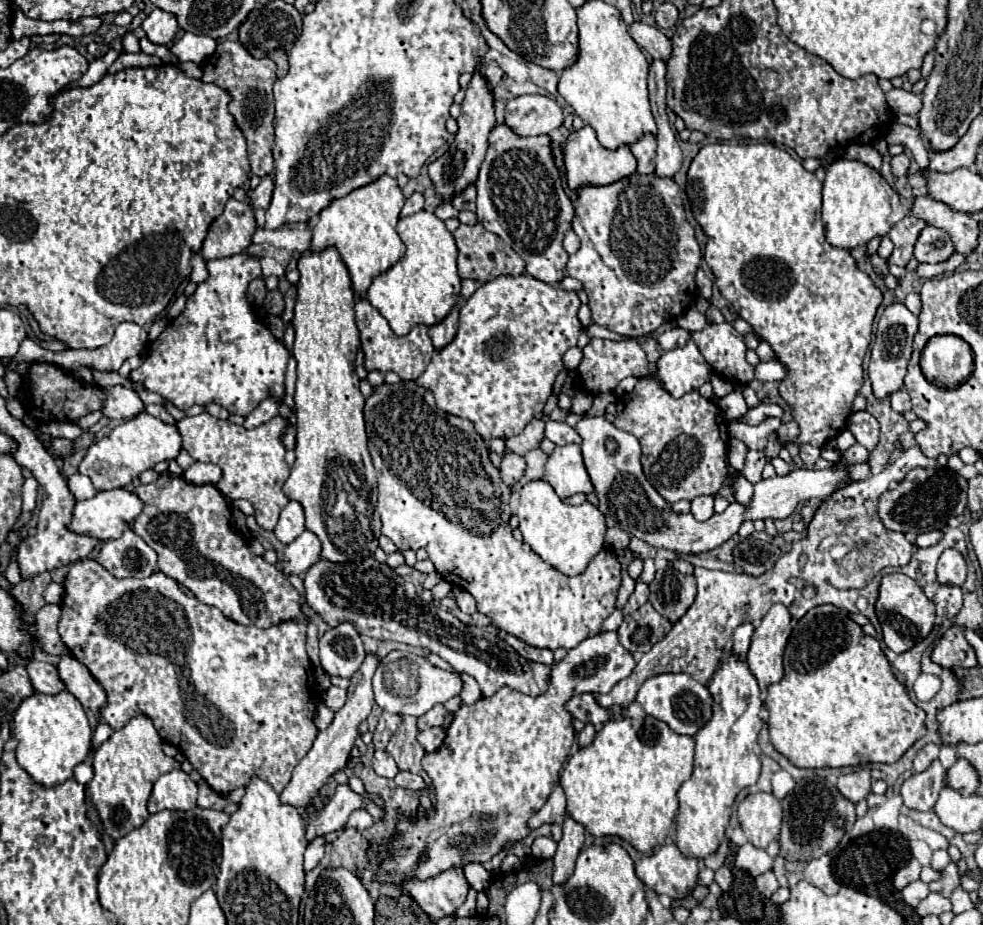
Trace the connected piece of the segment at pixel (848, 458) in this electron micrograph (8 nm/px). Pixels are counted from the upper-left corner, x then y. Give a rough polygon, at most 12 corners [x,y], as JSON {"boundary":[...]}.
{"boundary":[[855,443],[843,453],[845,463],[861,463],[869,459],[869,451]]}

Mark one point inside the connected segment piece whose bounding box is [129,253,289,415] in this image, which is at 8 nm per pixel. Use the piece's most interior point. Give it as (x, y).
(217, 351)

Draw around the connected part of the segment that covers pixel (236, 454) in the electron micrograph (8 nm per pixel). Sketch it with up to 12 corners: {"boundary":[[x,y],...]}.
{"boundary":[[183,417],[183,449],[215,463],[217,489],[275,529],[289,503],[287,419],[245,429]]}

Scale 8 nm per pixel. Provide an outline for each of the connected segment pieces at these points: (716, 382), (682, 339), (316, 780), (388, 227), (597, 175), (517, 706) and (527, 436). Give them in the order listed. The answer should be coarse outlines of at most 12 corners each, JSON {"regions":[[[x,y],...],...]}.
{"regions":[[[711,375],[713,393],[725,397],[733,391],[731,381]],[[681,327],[665,331],[657,341],[661,349],[683,347],[689,333]],[[367,653],[345,707],[319,733],[279,795],[293,807],[317,795],[345,767],[369,717],[379,661]],[[389,175],[333,199],[313,251],[335,245],[355,293],[405,253]],[[593,127],[565,145],[571,189],[609,185],[637,171],[627,145],[605,149]],[[611,631],[417,721],[435,803],[369,843],[367,883],[487,863],[531,833],[575,741],[565,707],[633,671]],[[533,419],[523,433],[507,439],[507,449],[525,455],[539,447],[545,429]]]}

